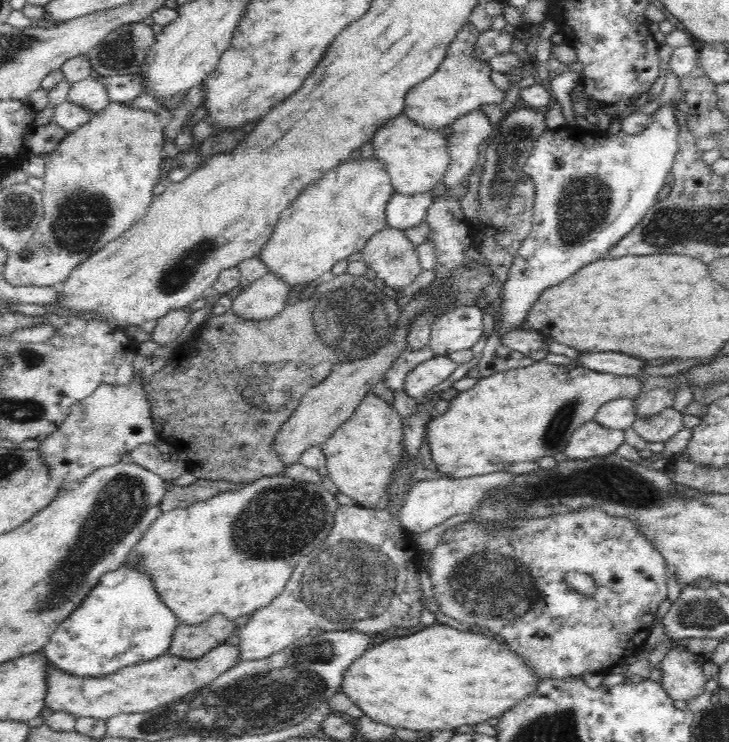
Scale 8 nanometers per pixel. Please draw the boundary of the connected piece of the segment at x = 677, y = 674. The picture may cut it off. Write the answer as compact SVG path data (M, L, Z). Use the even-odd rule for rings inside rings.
M685 648L670 650L658 668L662 671L662 687L674 700L690 700L703 693L708 682L704 676L704 664L710 660L702 654Z

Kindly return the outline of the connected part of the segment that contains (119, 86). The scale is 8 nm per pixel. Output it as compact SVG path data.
M140 74L99 76L98 80L105 85L110 103L128 104L142 94L146 94L146 85Z

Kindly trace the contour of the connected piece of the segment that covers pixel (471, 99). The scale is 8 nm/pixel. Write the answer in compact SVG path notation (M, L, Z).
M470 21L463 24L449 44L440 68L430 78L422 80L406 94L403 114L412 123L428 130L446 131L457 119L471 114L474 110L481 110L486 104L500 105L504 101L506 93L492 83L492 71L488 62L479 60L473 54L474 44L480 34Z

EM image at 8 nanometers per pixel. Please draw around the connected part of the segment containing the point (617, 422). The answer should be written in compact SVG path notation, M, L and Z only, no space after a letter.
M618 398L618 400L606 402L598 409L593 418L606 428L618 430L630 428L636 419L632 398Z

